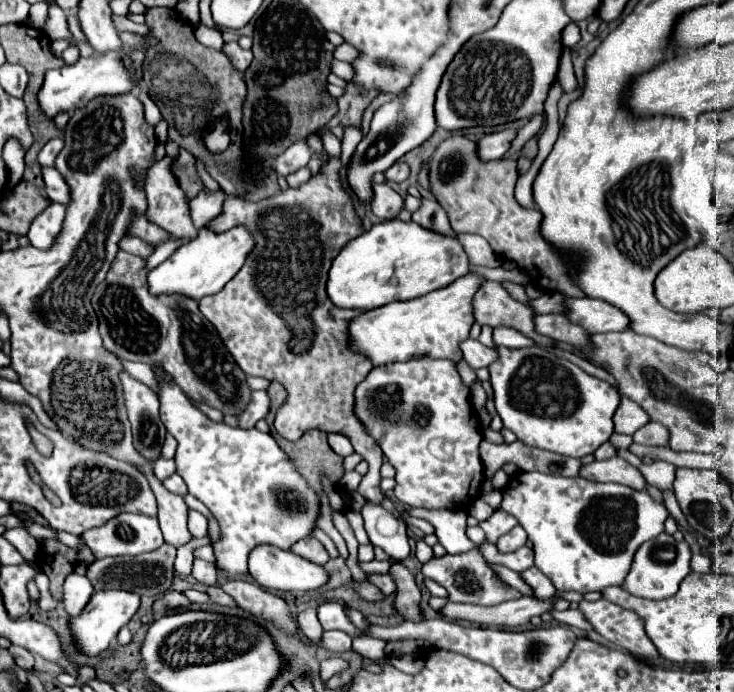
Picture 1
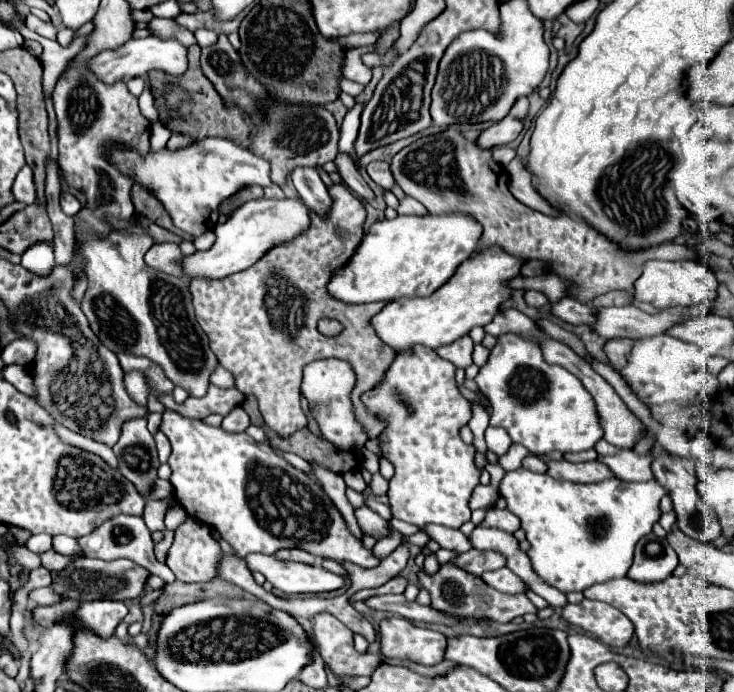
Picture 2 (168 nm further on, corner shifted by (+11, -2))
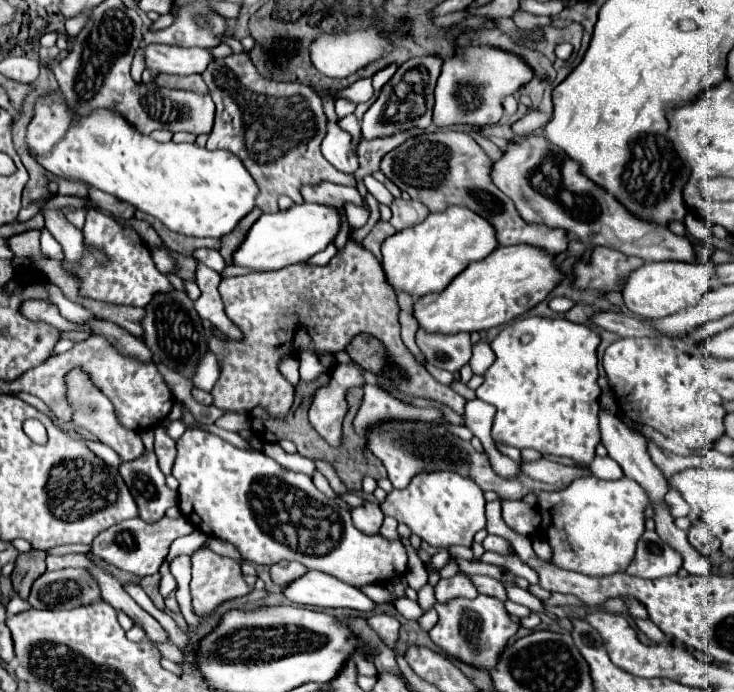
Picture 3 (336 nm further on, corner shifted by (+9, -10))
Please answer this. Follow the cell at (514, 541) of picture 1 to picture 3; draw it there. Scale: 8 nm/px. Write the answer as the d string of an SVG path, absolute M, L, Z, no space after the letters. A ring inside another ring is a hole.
M456 574L452 578L440 580L438 586L434 588L436 592L436 602L450 602L454 598L476 598L478 592L474 590L474 584L466 578L466 574Z

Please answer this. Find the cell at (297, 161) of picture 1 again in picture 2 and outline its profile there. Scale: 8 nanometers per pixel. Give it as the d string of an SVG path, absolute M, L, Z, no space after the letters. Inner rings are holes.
M206 138L178 152L170 152L166 148L158 154L148 154L146 158L138 156L136 152L118 148L114 148L108 156L116 166L120 166L122 172L132 174L136 182L148 186L170 212L174 226L178 226L186 234L192 234L194 238L204 234L204 224L214 226L218 222L218 208L224 198L250 184L272 184L268 160L224 138Z

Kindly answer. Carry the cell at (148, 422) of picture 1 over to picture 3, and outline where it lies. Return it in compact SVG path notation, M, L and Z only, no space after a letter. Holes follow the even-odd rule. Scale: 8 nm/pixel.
M146 450L138 460L122 462L118 472L134 496L138 504L138 516L144 522L160 520L168 508L178 504L178 494L166 486L156 454Z

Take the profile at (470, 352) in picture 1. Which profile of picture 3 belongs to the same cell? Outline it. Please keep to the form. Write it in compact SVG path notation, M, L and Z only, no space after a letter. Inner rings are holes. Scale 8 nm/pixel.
M418 328L416 344L426 362L448 372L460 370L472 356L470 334L426 334L426 330Z

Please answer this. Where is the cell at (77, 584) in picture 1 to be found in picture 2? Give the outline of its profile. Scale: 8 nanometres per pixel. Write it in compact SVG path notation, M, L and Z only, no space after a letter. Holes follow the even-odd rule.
M46 586L46 588L38 588L38 590L32 590L30 592L30 600L34 602L34 604L42 604L42 606L54 606L56 602L62 602L64 600L64 596L62 594L56 594L54 592L54 588L52 586Z

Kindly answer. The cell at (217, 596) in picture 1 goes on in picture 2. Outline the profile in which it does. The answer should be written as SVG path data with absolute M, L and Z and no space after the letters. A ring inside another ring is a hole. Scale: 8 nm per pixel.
M126 514L114 516L114 518L106 520L104 524L100 524L88 536L78 538L78 544L80 544L82 552L84 552L84 556L88 556L88 558L100 558L100 560L128 558L128 560L132 560L132 562L148 568L150 574L160 576L166 584L172 584L176 580L176 576L174 576L174 573L168 566L156 560L156 556L154 556L154 544L152 544L152 538L150 538L150 530L146 528L144 518L140 518L140 516L126 516Z

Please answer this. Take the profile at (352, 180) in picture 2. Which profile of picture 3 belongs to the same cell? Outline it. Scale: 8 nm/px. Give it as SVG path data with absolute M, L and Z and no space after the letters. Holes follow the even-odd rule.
M328 122L328 132L322 142L324 158L340 172L356 172L358 156L352 148L352 136L338 126L338 122Z

